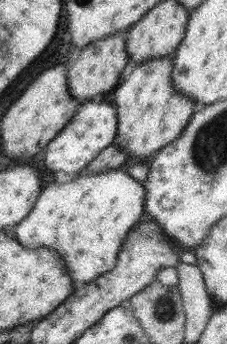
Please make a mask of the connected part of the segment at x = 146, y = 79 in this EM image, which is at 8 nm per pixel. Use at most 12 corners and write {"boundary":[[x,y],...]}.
{"boundary":[[173,55],[114,90],[118,133],[76,176],[108,172],[178,139],[199,108],[175,90]]}

